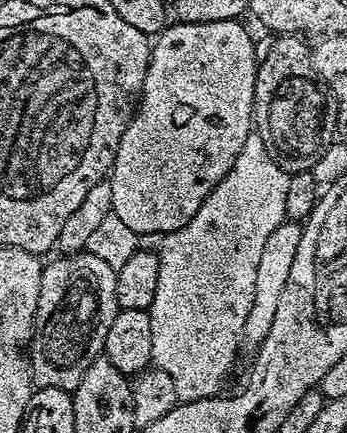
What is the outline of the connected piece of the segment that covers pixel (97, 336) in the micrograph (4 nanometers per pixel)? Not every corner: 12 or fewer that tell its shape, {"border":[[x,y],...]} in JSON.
{"border":[[88,252],[40,275],[33,384],[73,394],[118,314],[116,271]]}

